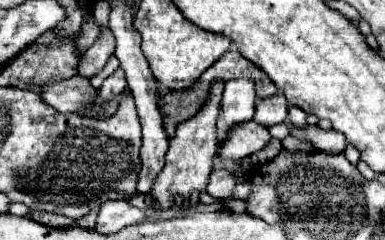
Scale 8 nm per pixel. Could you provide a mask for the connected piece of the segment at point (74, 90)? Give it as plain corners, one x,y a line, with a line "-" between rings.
76,74
62,82
44,84
40,88
40,96
58,112
78,112
96,98
96,90
90,86
88,78

